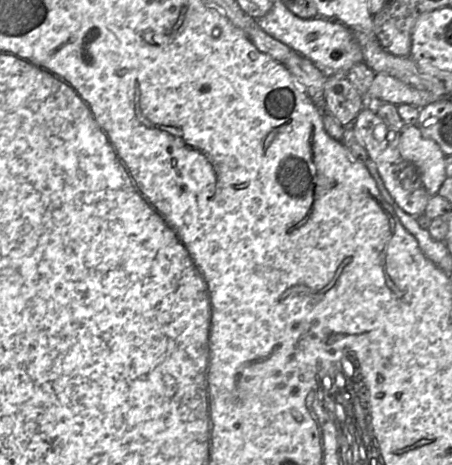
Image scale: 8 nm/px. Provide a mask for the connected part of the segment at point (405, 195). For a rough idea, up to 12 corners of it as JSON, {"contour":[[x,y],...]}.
{"contour":[[373,109],[351,125],[385,188],[407,214],[430,195],[399,151],[400,132]]}

